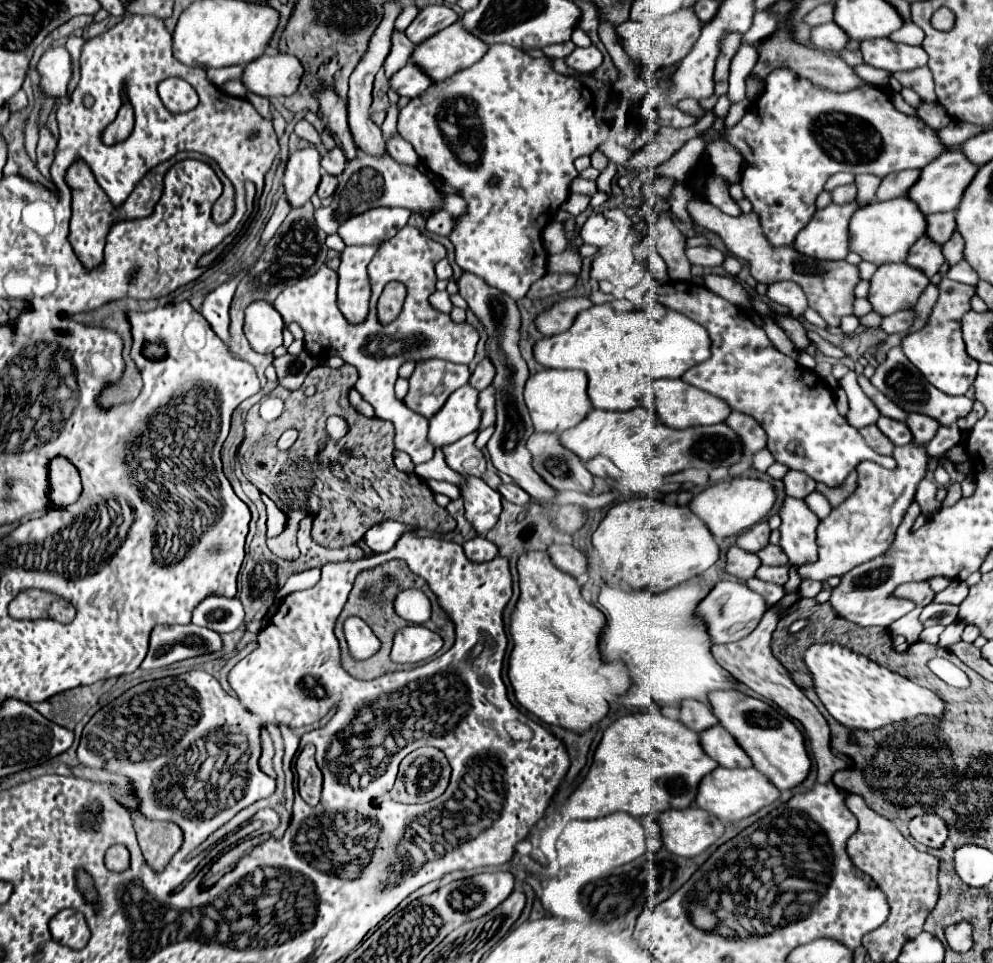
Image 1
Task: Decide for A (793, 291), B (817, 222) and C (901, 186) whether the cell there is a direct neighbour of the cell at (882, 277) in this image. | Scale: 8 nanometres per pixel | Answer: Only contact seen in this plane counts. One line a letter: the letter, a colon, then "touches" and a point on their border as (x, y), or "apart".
A: apart
B: apart
C: apart

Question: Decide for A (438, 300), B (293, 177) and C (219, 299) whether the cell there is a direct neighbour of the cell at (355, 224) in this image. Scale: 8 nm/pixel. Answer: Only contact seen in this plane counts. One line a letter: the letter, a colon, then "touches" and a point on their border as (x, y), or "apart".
A: apart
B: apart
C: apart

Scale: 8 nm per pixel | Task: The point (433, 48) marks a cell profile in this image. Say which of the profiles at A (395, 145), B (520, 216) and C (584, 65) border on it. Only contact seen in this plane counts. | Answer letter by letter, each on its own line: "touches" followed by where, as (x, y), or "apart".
A: apart
B: touches (471, 64)
C: apart

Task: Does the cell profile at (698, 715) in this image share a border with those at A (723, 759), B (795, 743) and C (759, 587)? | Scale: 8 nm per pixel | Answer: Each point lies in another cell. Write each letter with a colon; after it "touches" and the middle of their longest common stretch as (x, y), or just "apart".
A: touches (708, 728)
B: touches (712, 712)
C: apart

